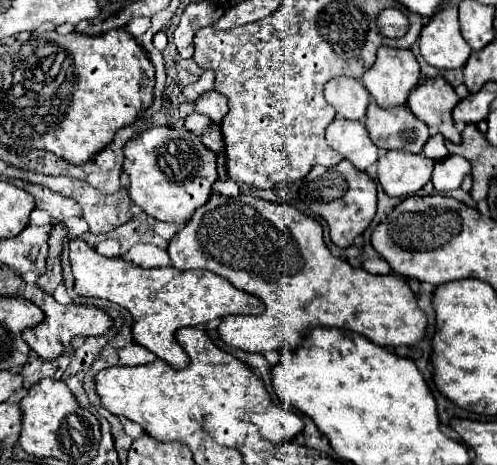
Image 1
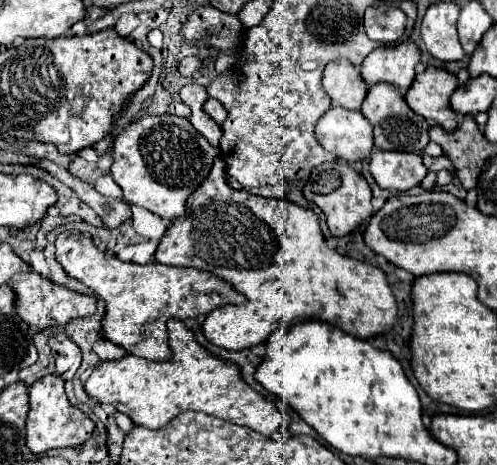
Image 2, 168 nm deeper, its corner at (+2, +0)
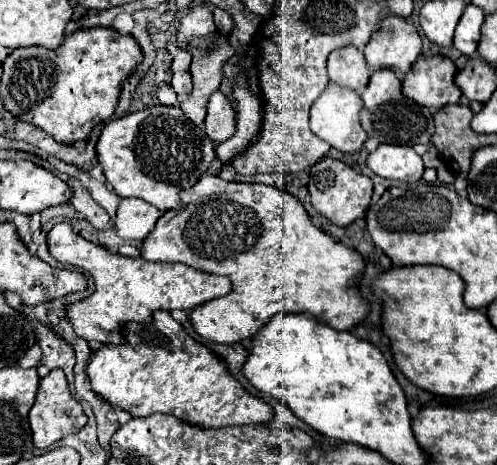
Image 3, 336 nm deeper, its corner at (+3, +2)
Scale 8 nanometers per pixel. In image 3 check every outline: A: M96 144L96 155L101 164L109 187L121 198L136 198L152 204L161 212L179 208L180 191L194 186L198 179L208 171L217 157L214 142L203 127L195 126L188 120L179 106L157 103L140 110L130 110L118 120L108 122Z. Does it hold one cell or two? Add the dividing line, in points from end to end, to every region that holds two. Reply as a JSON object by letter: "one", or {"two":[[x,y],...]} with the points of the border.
{"A":"one"}

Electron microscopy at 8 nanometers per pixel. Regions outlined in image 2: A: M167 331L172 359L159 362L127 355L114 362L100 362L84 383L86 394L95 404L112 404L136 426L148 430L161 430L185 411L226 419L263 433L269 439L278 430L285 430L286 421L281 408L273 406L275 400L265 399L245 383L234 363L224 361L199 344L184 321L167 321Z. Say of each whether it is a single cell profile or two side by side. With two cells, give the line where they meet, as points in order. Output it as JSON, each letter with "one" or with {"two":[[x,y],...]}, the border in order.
{"A":"one"}

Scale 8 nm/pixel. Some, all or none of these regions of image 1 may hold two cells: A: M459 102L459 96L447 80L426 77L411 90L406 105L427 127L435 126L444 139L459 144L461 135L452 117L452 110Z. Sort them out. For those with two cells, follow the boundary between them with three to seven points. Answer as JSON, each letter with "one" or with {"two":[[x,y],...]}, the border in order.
{"A":"one"}

